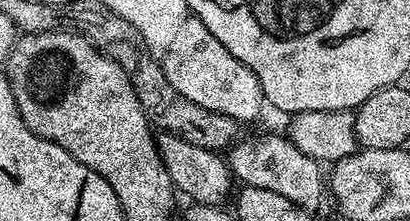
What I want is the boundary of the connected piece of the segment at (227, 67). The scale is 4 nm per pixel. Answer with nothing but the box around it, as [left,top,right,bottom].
[161,16,265,123]

